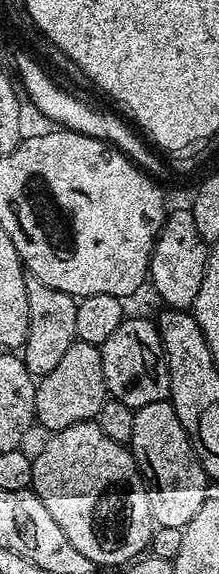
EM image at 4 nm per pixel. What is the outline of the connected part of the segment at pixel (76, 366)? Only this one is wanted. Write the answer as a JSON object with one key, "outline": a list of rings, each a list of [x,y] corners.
{"outline":[[[76,340],[66,355],[62,355],[58,367],[54,367],[50,375],[36,381],[36,421],[47,431],[55,431],[79,421],[93,420],[108,396],[102,375],[100,346]]]}

